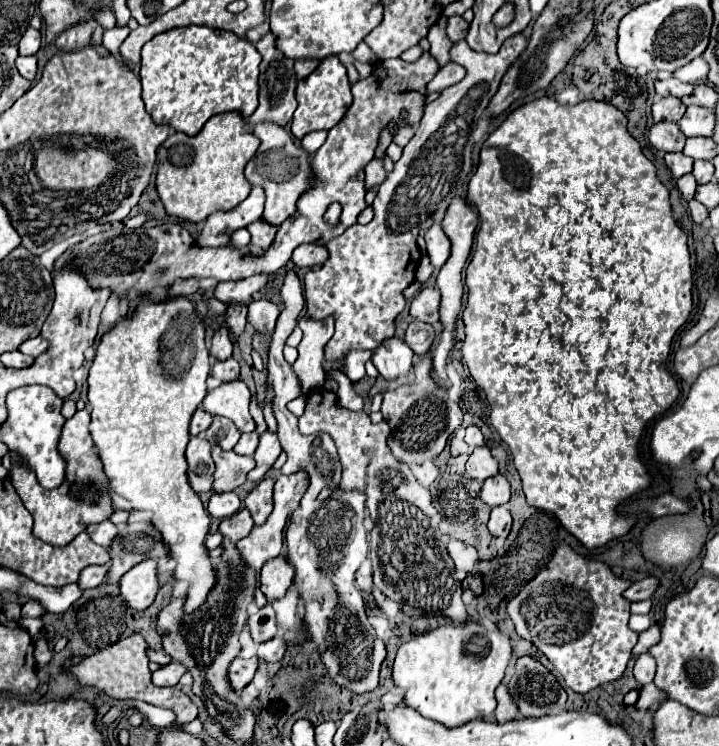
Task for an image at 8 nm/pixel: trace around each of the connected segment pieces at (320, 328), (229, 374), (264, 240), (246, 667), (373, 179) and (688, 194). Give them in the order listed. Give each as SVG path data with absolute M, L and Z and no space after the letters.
M300 319L298 327L304 331L304 337L298 345L298 359L292 365L292 369L300 381L302 395L308 395L308 391L322 387L326 379L324 345L330 341L334 333L334 323L330 323L330 319Z
M226 359L226 361L222 361L222 363L214 361L214 365L212 365L212 377L220 379L222 383L236 381L238 375L240 375L240 365L238 365L238 361L234 361L234 359Z
M266 221L250 223L246 229L248 229L250 235L252 235L250 245L256 245L256 247L260 247L260 249L268 249L268 247L272 245L272 241L274 241L276 231L278 231L274 225L270 225L270 223L266 223Z
M240 657L234 659L232 665L228 667L228 683L230 683L230 687L236 693L240 689L244 689L252 681L252 677L256 673L256 667L258 667L258 659L256 657L252 657L252 659L240 659Z
M382 159L370 161L366 165L366 189L374 187L374 185L380 185L384 181L384 177L386 177L386 171L382 167Z
M690 173L678 179L678 189L680 189L680 193L682 193L682 197L684 197L686 201L694 199L694 193L696 193L696 187L698 187L698 183L696 183L696 179L694 179L694 177L690 175Z

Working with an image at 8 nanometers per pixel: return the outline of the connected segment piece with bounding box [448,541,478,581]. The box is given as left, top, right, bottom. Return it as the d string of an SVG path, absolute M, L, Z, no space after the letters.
M458 541L458 551L448 551L448 553L454 559L458 581L462 581L464 577L468 577L468 575L472 575L476 571L478 553L476 553L474 547L468 547L468 545L464 545L464 543Z

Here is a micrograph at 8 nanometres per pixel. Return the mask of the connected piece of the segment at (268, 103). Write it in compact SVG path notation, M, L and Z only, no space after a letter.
M270 33L264 35L262 41L258 41L256 49L262 55L262 63L260 63L260 105L248 117L248 123L258 125L264 121L270 121L270 123L276 123L280 127L286 127L292 121L292 113L296 109L296 99L294 99L296 75L294 75L294 67L292 67L294 61L286 59L284 55L278 55L278 51L274 51L274 37Z

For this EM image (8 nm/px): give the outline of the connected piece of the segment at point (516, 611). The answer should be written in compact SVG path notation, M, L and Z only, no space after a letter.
M578 553L564 557L556 555L516 597L510 599L508 615L516 625L516 633L532 641L548 657L548 661L564 677L566 685L576 693L586 693L594 687L616 681L624 673L632 647L638 641L638 633L628 627L630 601L622 595L630 585L630 579L618 577L606 563L588 561Z

